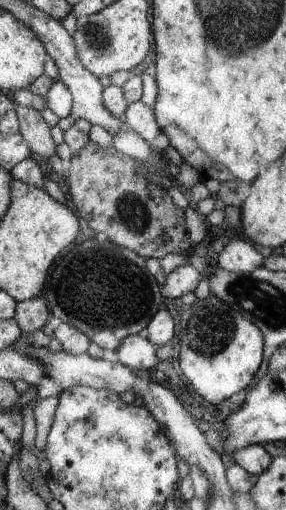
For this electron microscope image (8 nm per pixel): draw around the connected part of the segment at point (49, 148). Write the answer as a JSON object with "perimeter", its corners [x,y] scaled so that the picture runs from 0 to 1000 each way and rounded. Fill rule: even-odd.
{"perimeter":[[[56,206],[66,259],[108,300],[175,310],[199,302],[178,267],[178,249],[154,237],[140,218]]]}

